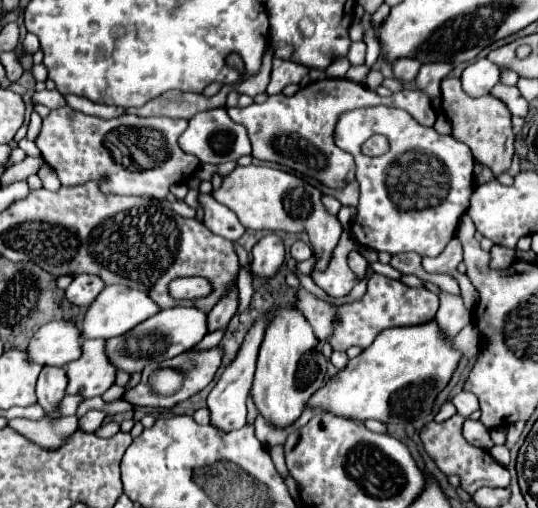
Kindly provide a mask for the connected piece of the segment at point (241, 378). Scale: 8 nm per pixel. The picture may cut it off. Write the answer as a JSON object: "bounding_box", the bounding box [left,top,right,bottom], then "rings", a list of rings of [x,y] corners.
{"bounding_box":[207,319,265,431],"rings":[[[259,319],[251,331],[247,333],[235,361],[231,365],[227,365],[227,369],[223,371],[221,379],[217,381],[215,389],[209,393],[207,397],[207,407],[211,411],[211,423],[223,431],[233,431],[233,429],[241,429],[247,423],[247,395],[251,391],[251,383],[253,383],[253,373],[255,373],[255,359],[257,359],[257,351],[263,339],[263,331],[265,331],[265,319]]]}

